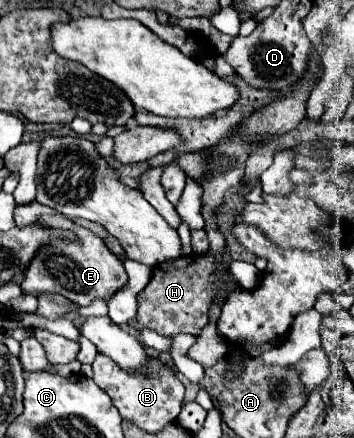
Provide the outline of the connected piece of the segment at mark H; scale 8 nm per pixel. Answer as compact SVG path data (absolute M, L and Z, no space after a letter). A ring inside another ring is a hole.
M187 255L187 257L179 257L179 259L173 259L173 261L165 261L161 265L157 265L153 269L153 279L149 281L149 285L139 293L139 313L137 313L137 319L131 323L135 329L139 327L147 327L147 329L153 329L157 331L159 335L165 335L165 337L173 337L177 333L199 333L205 323L207 323L207 311L209 311L209 305L213 303L213 299L217 297L215 293L215 287L213 287L213 281L215 281L215 261L209 257L209 255Z

